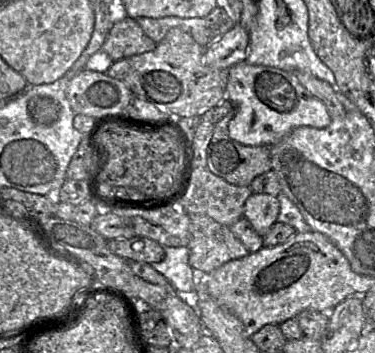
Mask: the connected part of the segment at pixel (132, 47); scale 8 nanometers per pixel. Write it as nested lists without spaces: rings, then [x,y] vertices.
[[[125,17],[115,22],[108,31],[102,51],[114,62],[134,55],[153,51],[157,46],[135,19]]]

